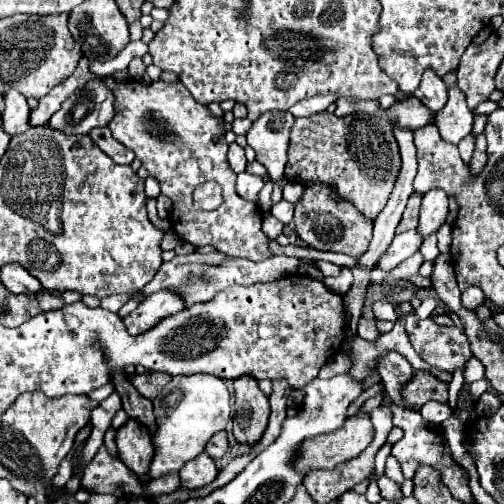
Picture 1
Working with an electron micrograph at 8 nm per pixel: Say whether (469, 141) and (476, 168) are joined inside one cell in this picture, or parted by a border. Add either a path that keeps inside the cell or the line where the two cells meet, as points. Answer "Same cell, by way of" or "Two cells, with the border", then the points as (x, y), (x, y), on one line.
Two cells, with the border (469, 165), (471, 163), (471, 159), (473, 158), (473, 153), (475, 151), (475, 136)

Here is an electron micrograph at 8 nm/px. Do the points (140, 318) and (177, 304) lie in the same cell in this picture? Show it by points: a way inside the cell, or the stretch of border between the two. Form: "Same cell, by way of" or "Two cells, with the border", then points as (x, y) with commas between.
Same cell, by way of (158, 311)

